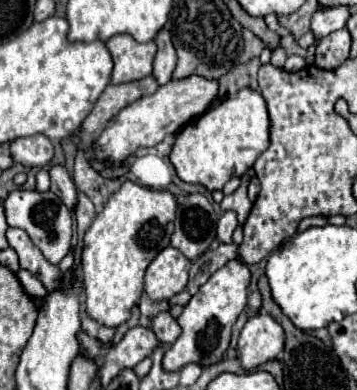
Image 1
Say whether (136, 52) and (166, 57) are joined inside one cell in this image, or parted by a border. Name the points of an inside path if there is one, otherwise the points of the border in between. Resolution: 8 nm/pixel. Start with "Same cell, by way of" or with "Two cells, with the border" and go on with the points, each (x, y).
Two cells, with the border (151, 76), (153, 71), (153, 62), (157, 53), (157, 45), (154, 40)

